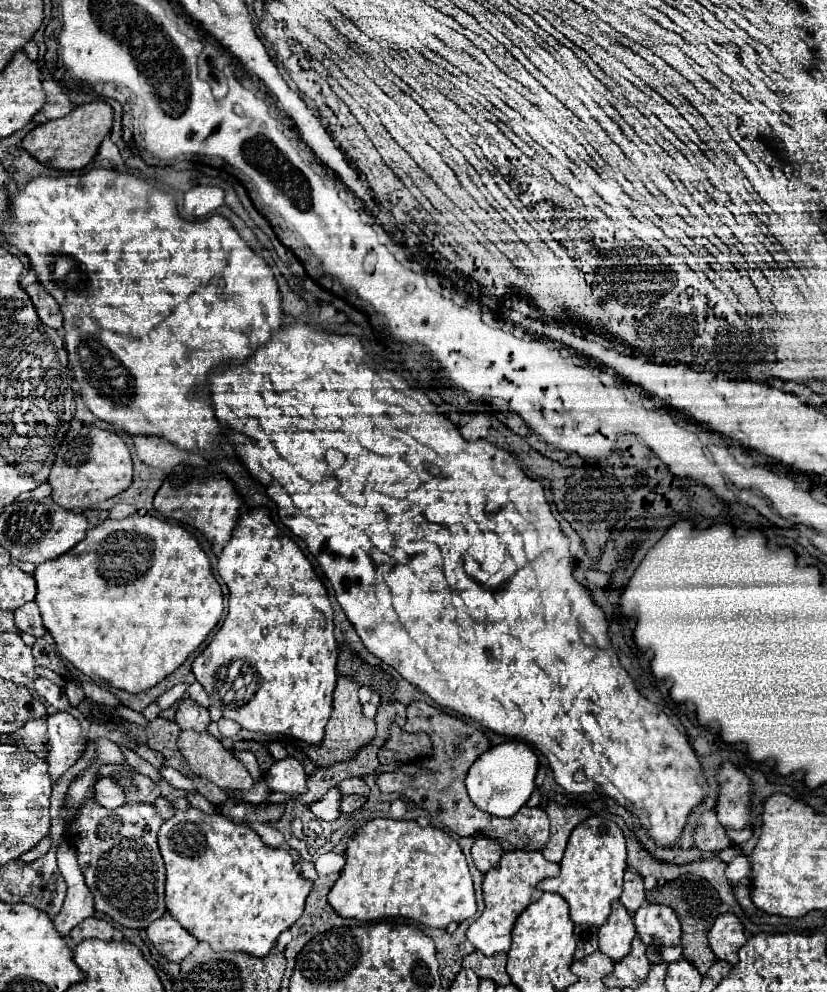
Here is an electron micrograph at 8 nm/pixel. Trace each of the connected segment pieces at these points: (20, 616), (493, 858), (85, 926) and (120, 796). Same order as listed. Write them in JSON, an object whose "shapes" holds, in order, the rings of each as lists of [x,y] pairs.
{"shapes":[[[[28,602],[22,608],[18,608],[14,612],[14,620],[20,632],[28,632],[32,636],[42,636],[46,634],[46,628],[42,626],[42,618],[40,618],[40,610],[36,602]]],[[[476,838],[476,844],[472,846],[472,860],[476,868],[486,874],[498,860],[502,858],[502,846],[492,838]]],[[[88,918],[88,920],[84,920],[82,924],[78,924],[78,926],[70,932],[70,938],[72,938],[76,944],[80,944],[82,940],[88,940],[88,938],[112,940],[112,934],[114,934],[114,928],[112,928],[106,920]]],[[[108,776],[96,782],[96,800],[106,808],[120,808],[126,802],[126,794],[116,778]]]]}

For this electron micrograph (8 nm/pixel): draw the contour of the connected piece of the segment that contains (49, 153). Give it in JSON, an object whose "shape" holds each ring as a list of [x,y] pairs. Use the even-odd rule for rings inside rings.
{"shape":[[[90,102],[76,106],[68,116],[50,120],[46,124],[36,126],[30,130],[24,140],[22,148],[30,152],[36,160],[44,164],[52,164],[58,170],[82,170],[98,152],[98,146],[108,136],[112,128],[112,108],[106,102]]]}

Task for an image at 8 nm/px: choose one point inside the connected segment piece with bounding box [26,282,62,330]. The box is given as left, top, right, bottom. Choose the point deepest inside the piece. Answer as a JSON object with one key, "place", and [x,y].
{"place":[49,312]}

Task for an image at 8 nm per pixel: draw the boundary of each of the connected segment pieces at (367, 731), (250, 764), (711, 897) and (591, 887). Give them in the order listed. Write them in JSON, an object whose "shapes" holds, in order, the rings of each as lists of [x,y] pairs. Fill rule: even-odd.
{"shapes":[[[[338,676],[336,688],[334,688],[334,706],[332,706],[330,720],[326,724],[324,738],[320,744],[306,746],[306,754],[314,760],[314,764],[318,764],[318,768],[324,768],[342,760],[350,760],[354,752],[358,752],[364,744],[370,742],[370,738],[374,738],[376,724],[362,714],[362,704],[358,702],[358,688],[360,684],[354,678]]],[[[232,749],[231,752],[248,769],[255,782],[263,777],[263,773],[259,769],[257,760],[251,751],[237,751]]],[[[688,874],[688,876],[680,876],[678,880],[672,880],[672,882],[666,882],[662,886],[656,886],[656,888],[648,890],[646,900],[656,902],[656,904],[666,904],[676,912],[676,916],[678,916],[678,920],[682,924],[684,958],[690,960],[698,968],[698,972],[704,976],[708,972],[708,968],[714,964],[714,960],[716,960],[714,952],[710,950],[710,946],[706,942],[706,934],[708,934],[708,928],[712,926],[714,918],[718,916],[718,906],[720,906],[718,892],[708,884],[708,880]]],[[[598,816],[580,822],[570,834],[560,868],[562,872],[558,878],[546,878],[538,884],[540,890],[560,894],[570,904],[570,918],[574,924],[600,926],[606,922],[612,900],[622,894],[622,876],[626,870],[626,840],[620,826]]]]}

